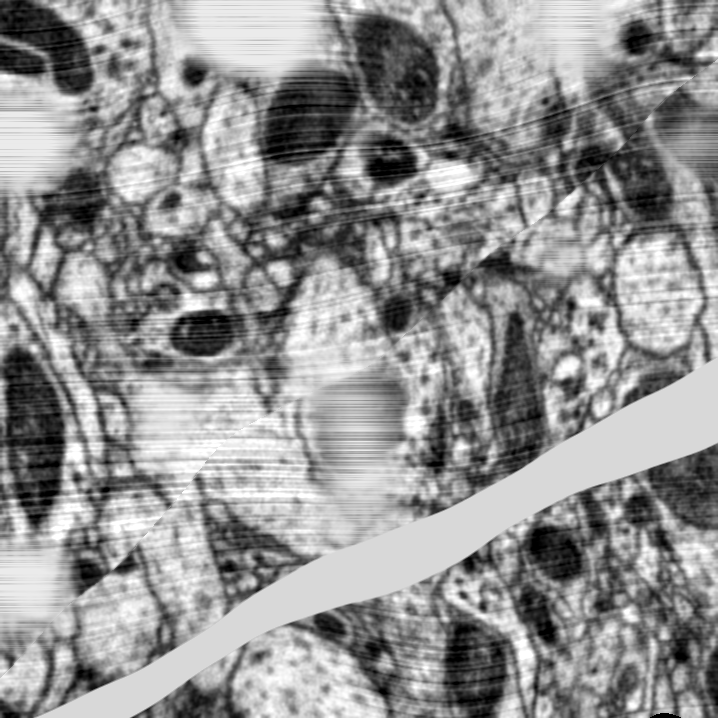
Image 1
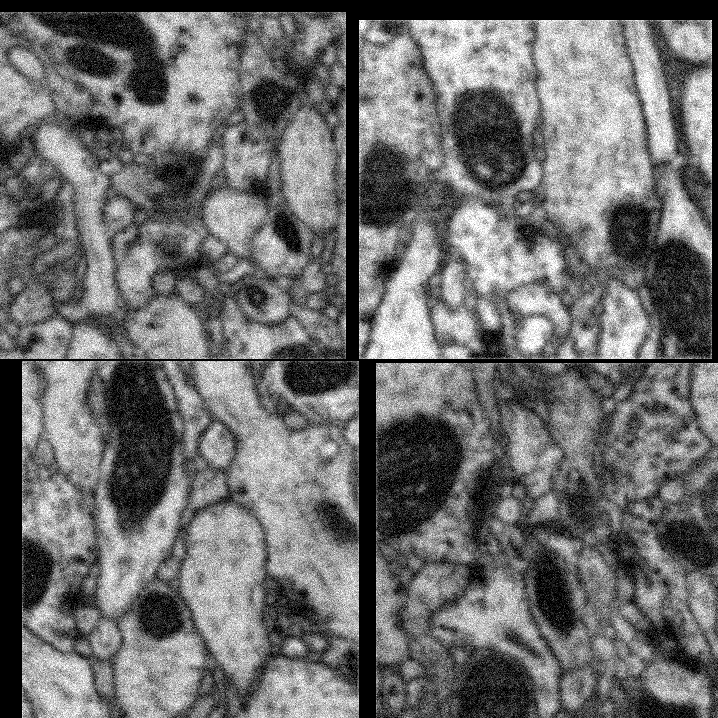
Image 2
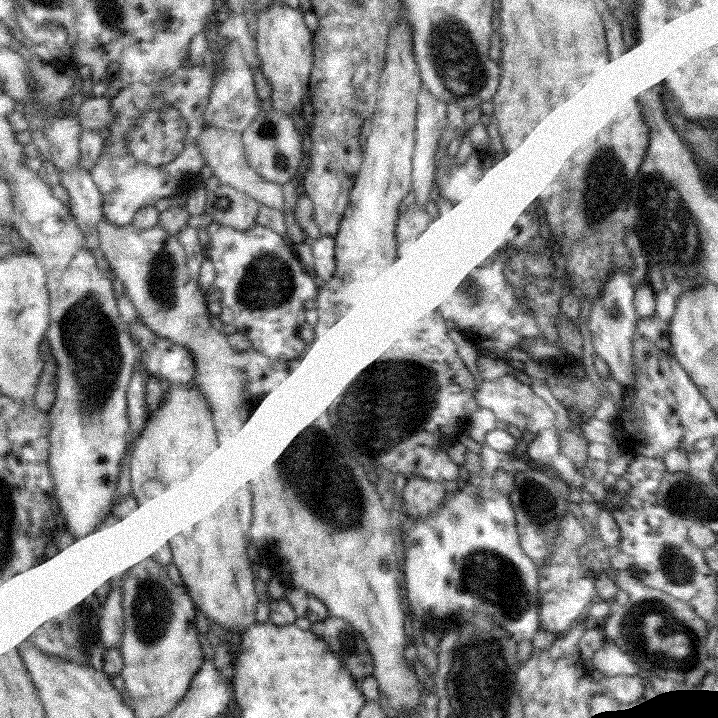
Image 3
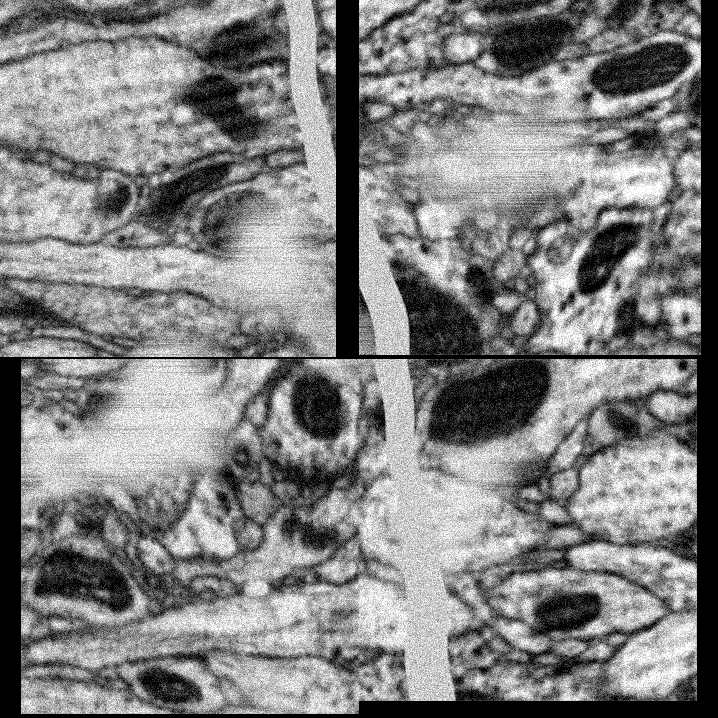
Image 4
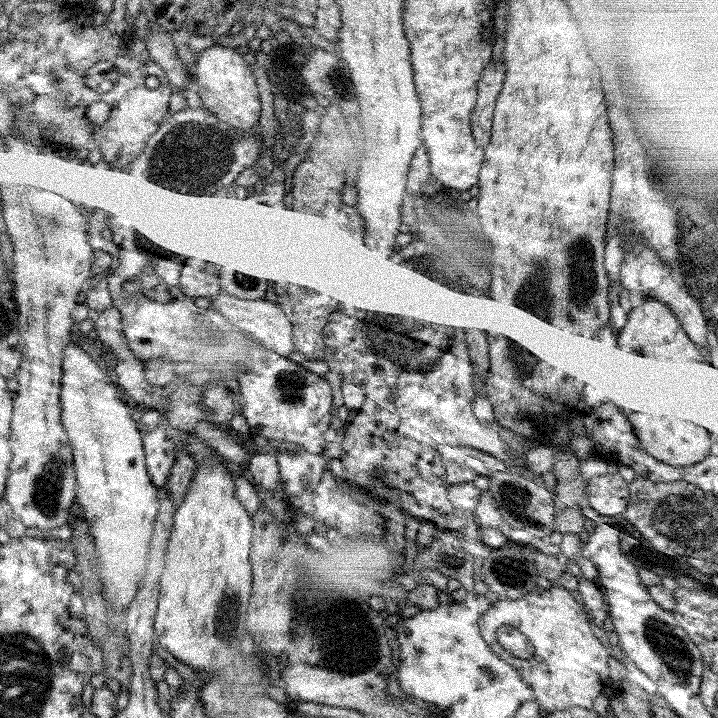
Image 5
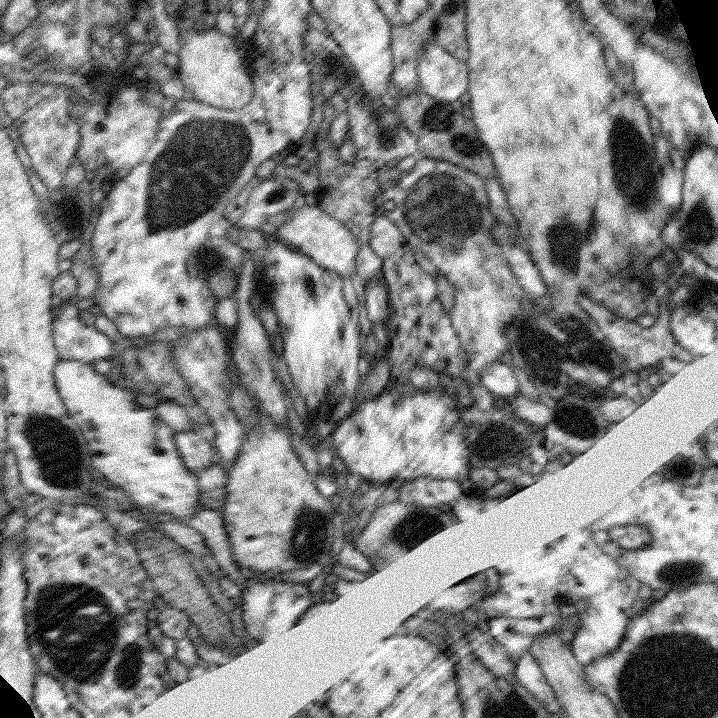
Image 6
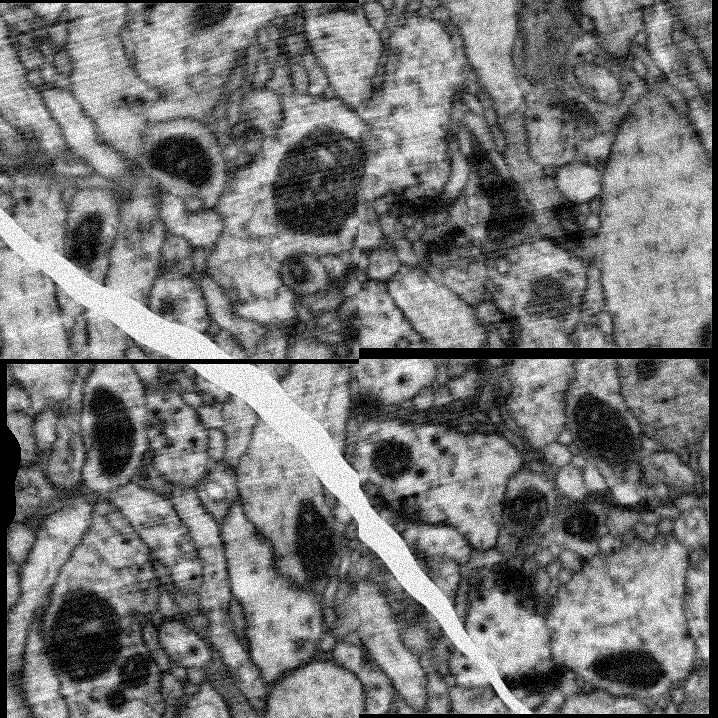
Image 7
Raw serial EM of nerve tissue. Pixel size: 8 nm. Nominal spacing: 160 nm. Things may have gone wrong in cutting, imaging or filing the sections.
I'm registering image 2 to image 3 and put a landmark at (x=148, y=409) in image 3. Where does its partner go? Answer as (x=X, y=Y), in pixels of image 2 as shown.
(x=201, y=481)

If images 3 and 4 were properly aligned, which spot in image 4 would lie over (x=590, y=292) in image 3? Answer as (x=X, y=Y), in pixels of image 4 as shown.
(x=277, y=122)

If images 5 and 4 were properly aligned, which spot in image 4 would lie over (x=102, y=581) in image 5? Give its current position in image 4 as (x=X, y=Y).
(x=369, y=638)

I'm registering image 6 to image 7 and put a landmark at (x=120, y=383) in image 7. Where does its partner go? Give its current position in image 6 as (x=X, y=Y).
(x=42, y=397)

